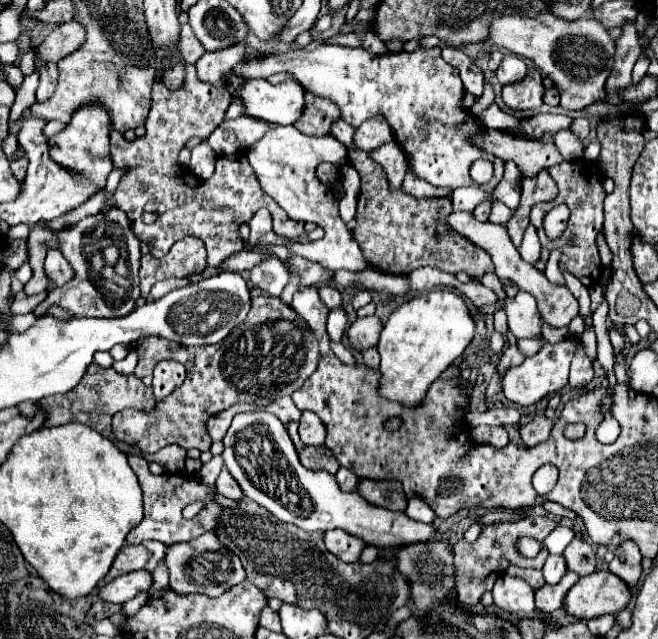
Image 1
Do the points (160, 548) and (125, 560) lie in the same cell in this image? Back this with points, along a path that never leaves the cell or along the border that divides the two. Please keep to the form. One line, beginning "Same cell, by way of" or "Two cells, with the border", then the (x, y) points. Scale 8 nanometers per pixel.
Two cells, with the border (142, 544), (146, 548), (146, 550), (148, 550), (152, 554), (149, 561), (145, 565), (144, 570)

